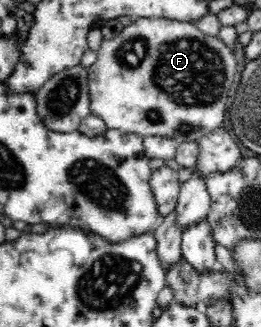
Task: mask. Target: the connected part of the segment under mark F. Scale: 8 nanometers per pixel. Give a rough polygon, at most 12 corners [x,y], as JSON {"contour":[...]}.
{"contour":[[134,19],[88,68],[108,129],[198,142],[237,59],[194,23]]}

